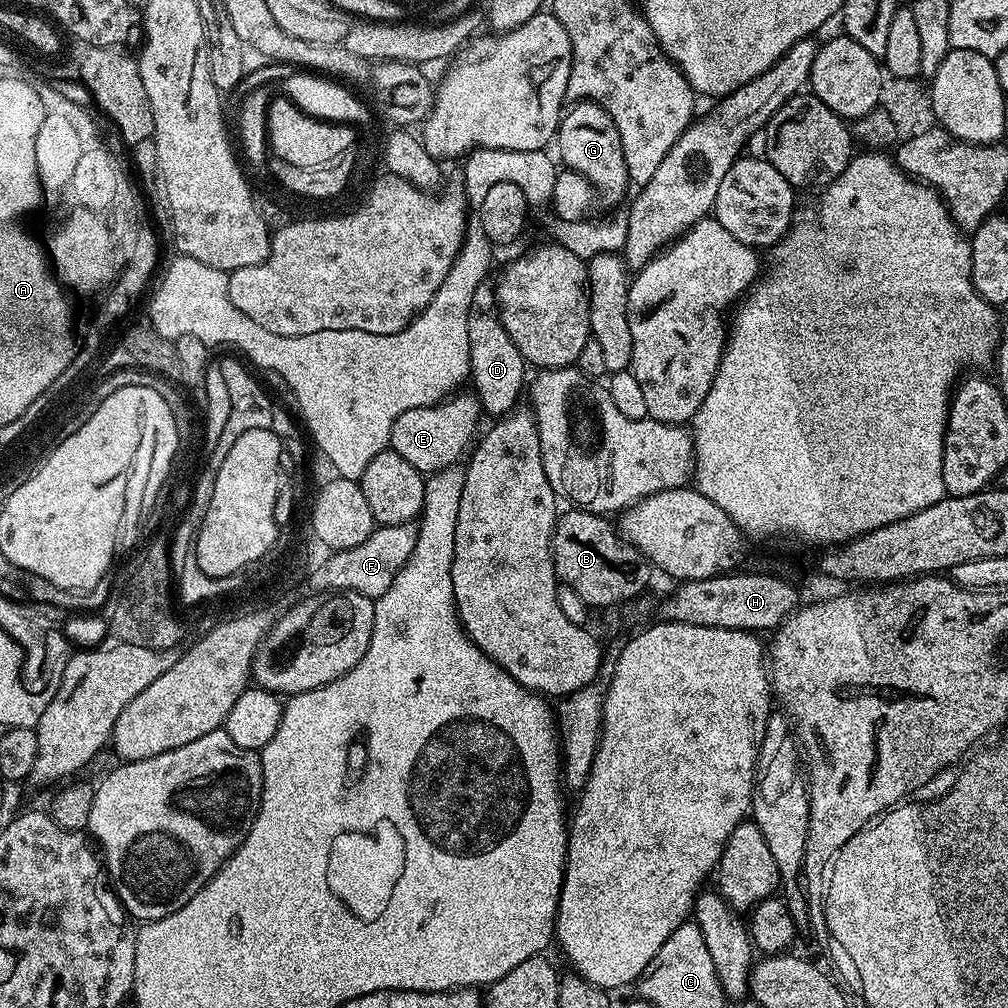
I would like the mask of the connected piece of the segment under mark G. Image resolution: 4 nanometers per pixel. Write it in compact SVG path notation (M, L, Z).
M576 102L563 113L560 130L555 143L560 144L559 159L564 159L565 169L582 174L595 188L597 197L612 206L619 205L624 191L630 188L628 167L624 157L624 147L618 134L618 126L606 114L601 104L595 102Z

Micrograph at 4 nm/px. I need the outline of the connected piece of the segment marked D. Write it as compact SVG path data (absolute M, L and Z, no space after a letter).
M485 282L474 290L474 298L470 302L470 384L480 407L492 418L499 418L512 411L521 403L520 391L525 391L524 355L510 342L510 334L506 334L506 326L502 326L500 313L496 307L496 290L491 283Z

